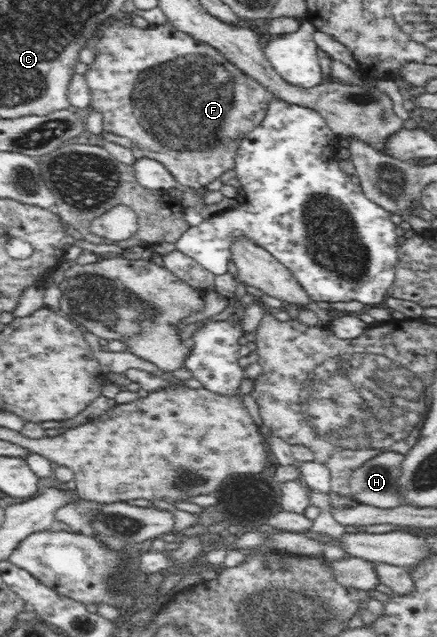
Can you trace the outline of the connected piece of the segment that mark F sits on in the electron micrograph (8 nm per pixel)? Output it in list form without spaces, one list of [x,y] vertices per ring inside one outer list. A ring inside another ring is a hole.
[[[117,20],[109,28],[103,30],[103,36],[97,40],[97,44],[92,49],[95,53],[95,60],[89,65],[89,70],[84,76],[91,95],[93,95],[93,100],[90,101],[91,108],[97,108],[103,114],[103,130],[129,138],[132,144],[138,145],[147,157],[162,162],[167,168],[170,168],[171,174],[184,189],[199,189],[207,186],[215,179],[219,179],[223,172],[234,168],[234,160],[241,140],[246,137],[247,132],[251,132],[253,128],[261,124],[261,120],[264,119],[265,112],[267,112],[269,100],[272,98],[272,95],[264,87],[239,71],[230,60],[226,60],[224,55],[215,48],[205,42],[196,41],[190,34],[176,30],[169,23],[141,29]]]

